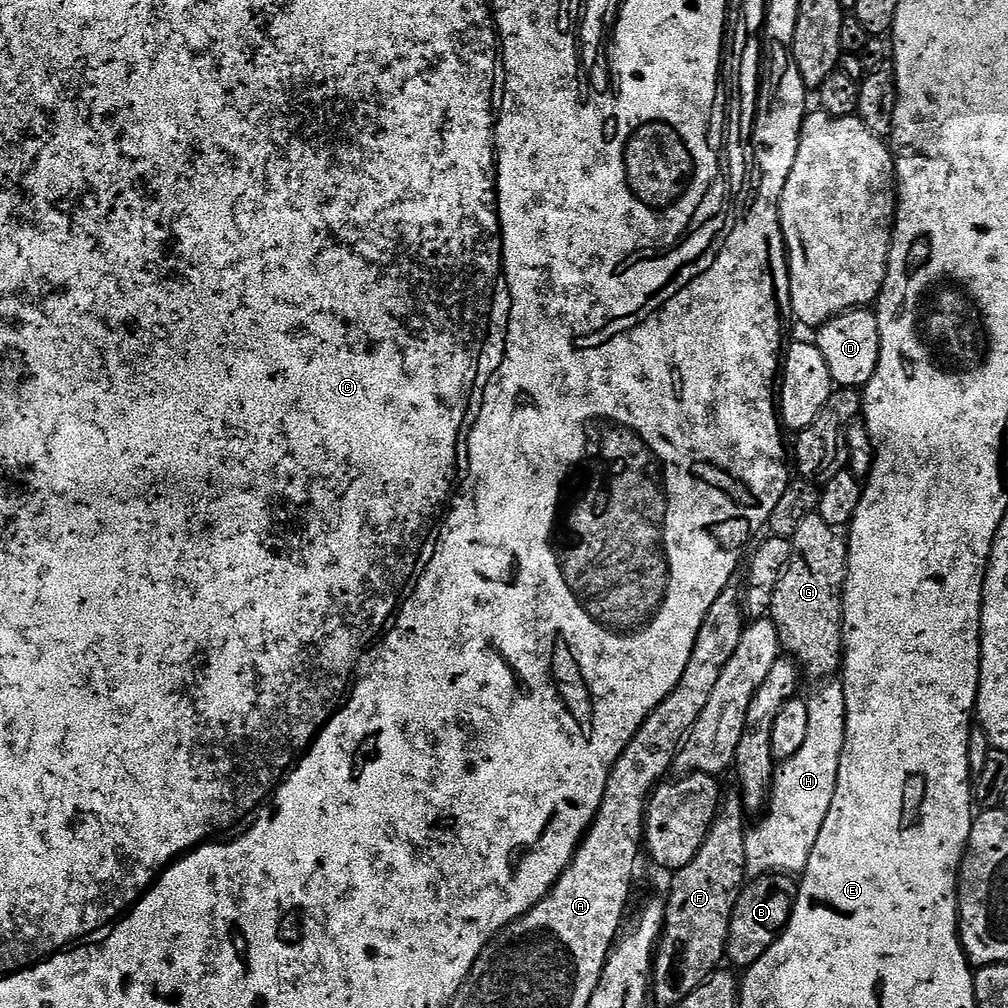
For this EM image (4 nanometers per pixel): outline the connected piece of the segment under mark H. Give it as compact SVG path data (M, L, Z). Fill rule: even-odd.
M824 682L813 696L807 697L810 710L810 727L806 734L806 742L802 750L794 754L794 758L783 761L776 769L772 780L772 795L769 796L766 811L760 825L751 829L746 838L746 869L753 877L769 874L800 874L808 864L810 850L814 850L814 842L818 842L818 834L822 834L822 822L826 822L826 814L830 814L830 806L834 802L834 790L838 782L838 766L842 758L842 746L846 742L846 694L843 683Z

